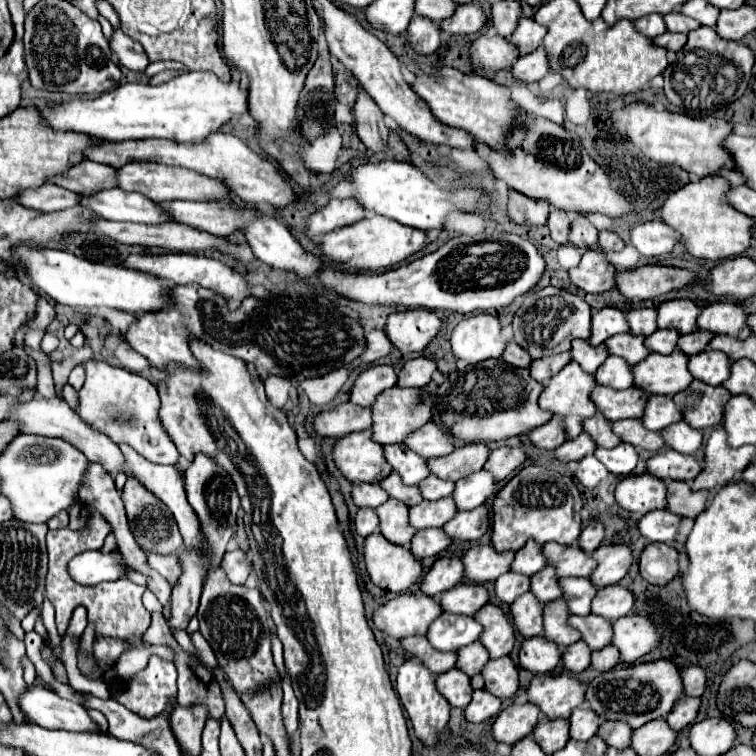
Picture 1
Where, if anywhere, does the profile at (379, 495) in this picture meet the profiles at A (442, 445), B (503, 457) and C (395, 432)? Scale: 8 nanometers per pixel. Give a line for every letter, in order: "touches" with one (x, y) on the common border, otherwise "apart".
A: apart
B: apart
C: apart

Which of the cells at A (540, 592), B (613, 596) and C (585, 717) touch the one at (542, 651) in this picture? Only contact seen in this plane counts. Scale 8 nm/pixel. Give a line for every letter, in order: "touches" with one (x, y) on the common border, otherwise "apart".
A: apart
B: apart
C: apart

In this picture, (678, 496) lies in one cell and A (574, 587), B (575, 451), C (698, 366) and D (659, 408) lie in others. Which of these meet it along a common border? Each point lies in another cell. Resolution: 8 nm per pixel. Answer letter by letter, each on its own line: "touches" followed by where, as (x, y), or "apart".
A: apart
B: apart
C: apart
D: apart

